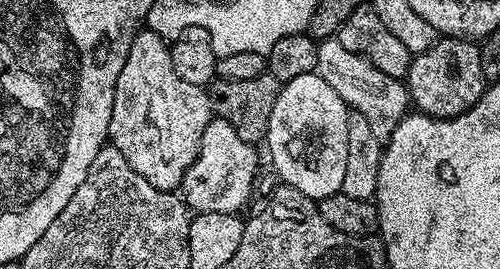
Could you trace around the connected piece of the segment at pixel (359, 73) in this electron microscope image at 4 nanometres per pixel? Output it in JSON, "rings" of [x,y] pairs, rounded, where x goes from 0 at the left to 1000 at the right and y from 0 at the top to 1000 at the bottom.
{"rings":[[[672,138],[640,149],[634,164],[634,257],[632,279],[646,286],[678,361],[700,405],[726,420],[742,461],[750,509],[764,524],[776,520],[778,502],[822,413],[818,327],[808,305],[790,286],[774,286],[774,271],[750,257],[742,227],[728,219],[718,197],[702,197]]]}

